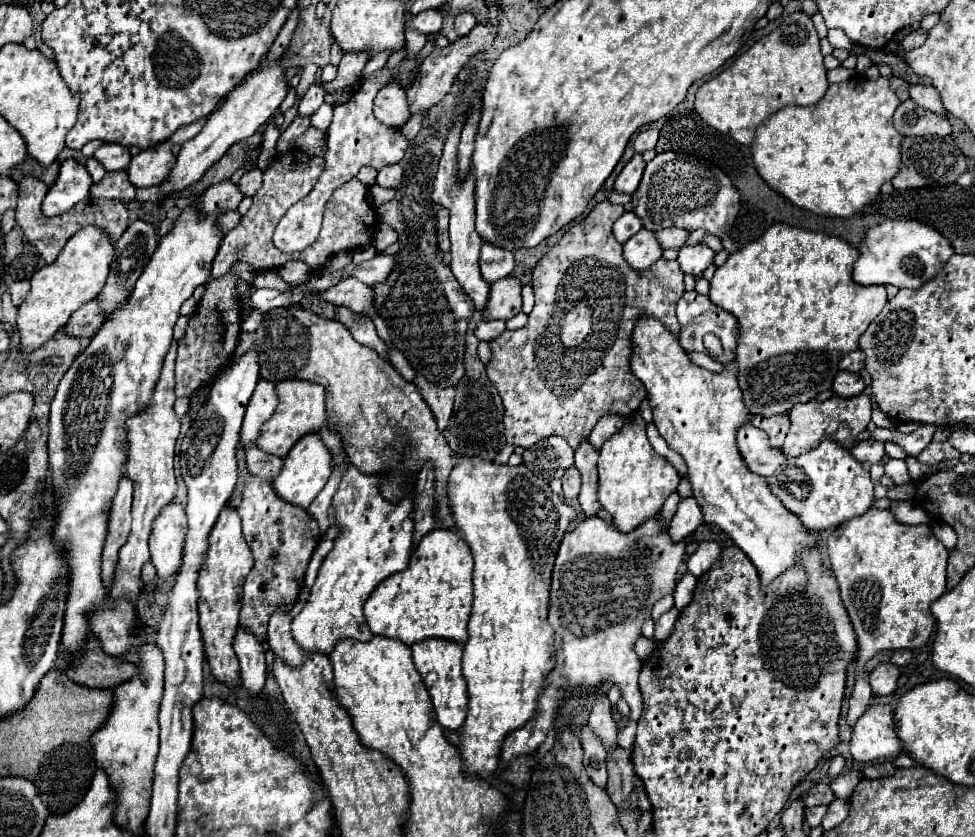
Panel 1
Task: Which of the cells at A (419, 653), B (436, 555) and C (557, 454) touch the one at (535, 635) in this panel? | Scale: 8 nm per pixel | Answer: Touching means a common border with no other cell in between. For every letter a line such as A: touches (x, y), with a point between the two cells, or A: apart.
A: touches (466, 686)
B: touches (472, 579)
C: touches (535, 472)

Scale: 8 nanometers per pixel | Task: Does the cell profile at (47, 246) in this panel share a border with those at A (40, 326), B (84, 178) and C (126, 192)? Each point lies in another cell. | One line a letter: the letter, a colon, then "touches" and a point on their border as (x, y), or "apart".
A: touches (78, 231)
B: touches (60, 213)
C: touches (108, 198)

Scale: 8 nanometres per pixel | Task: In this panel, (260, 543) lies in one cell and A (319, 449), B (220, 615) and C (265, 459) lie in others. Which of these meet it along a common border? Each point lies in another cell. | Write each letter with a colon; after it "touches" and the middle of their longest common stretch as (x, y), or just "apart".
A: touches (285, 499)
B: touches (252, 565)
C: touches (262, 477)

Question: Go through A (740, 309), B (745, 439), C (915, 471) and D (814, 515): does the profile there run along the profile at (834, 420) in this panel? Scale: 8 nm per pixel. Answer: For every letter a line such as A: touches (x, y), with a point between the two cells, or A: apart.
A: touches (800, 402)
B: touches (785, 452)
C: apart
D: touches (819, 444)

